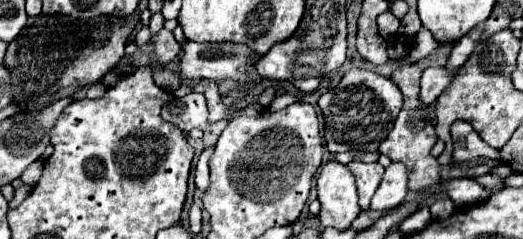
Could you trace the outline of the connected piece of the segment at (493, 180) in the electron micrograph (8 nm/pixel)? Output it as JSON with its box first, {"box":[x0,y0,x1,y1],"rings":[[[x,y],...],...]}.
{"box":[473,173,505,191],"rings":[[[485,173],[485,175],[481,175],[481,177],[473,177],[477,183],[481,183],[485,189],[489,189],[489,191],[497,191],[497,189],[501,189],[503,187],[503,183],[505,183],[505,179],[501,179],[499,175],[493,175],[493,173]]]}

